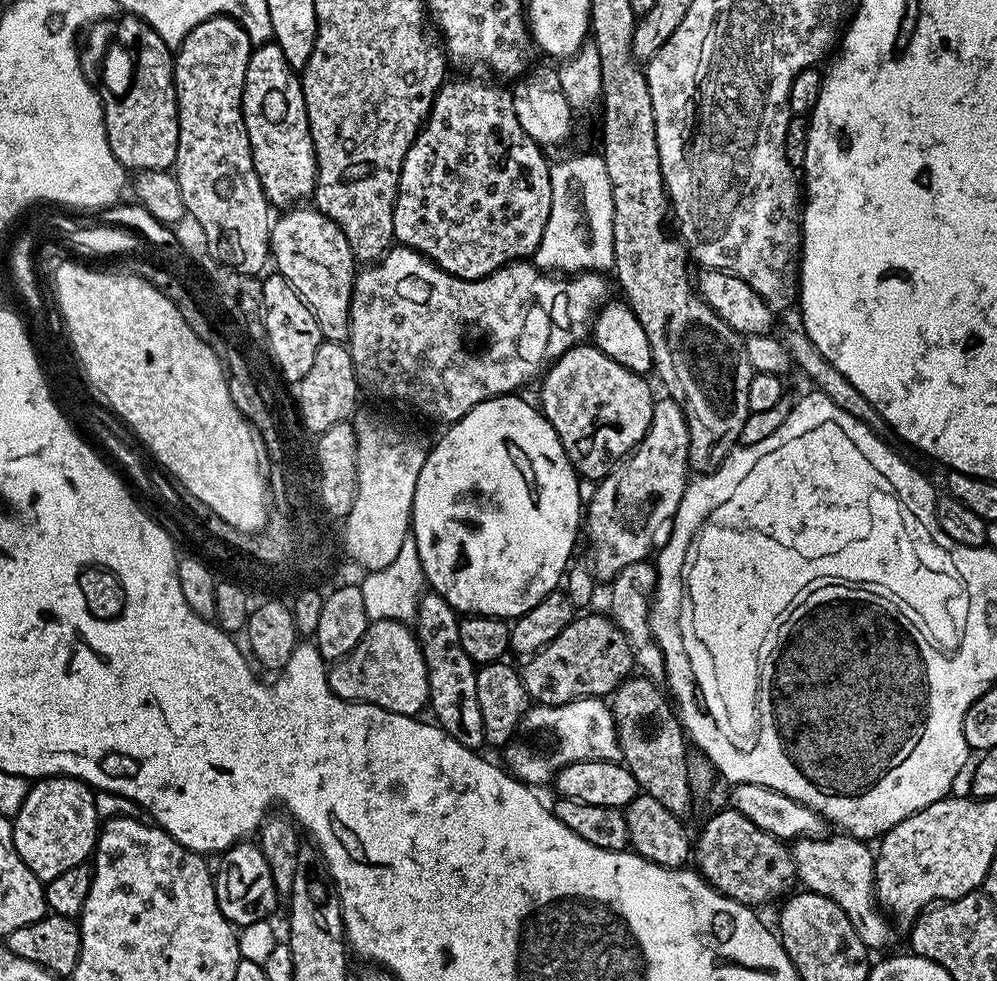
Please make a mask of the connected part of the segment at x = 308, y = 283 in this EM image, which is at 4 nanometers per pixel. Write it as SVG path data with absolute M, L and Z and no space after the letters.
M293 206L277 216L280 217L277 220L275 217L270 228L270 256L274 264L276 260L275 271L288 280L302 302L306 302L310 314L314 314L314 322L318 322L321 337L329 344L344 344L350 330L352 287L356 284L358 271L358 261L350 250L350 242L346 242L346 234L314 206Z

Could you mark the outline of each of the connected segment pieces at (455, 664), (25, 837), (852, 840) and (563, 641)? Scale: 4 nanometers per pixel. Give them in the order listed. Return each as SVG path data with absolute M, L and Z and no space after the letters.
M428 592L421 597L414 621L414 633L427 666L430 710L434 712L435 721L444 732L468 749L477 751L486 742L482 712L478 705L477 665L462 649L459 625L456 609L440 595Z
M73 776L40 778L27 789L24 800L12 820L14 846L41 882L85 863L93 855L98 835L95 791Z
M847 834L823 838L801 838L791 845L799 883L807 891L817 892L837 904L858 930L858 938L869 950L884 948L891 942L889 921L876 902L876 861L873 849L865 841Z
M588 614L577 615L554 642L523 661L524 685L536 704L558 706L571 700L608 698L633 675L633 657L620 656L622 633L615 621L607 615L584 615Z

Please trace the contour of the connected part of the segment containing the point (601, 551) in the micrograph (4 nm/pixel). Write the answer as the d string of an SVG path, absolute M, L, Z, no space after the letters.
M657 399L652 421L639 448L628 453L595 485L596 493L586 504L586 532L592 547L590 567L601 581L611 582L630 563L648 560L652 535L660 523L671 521L690 483L688 455L690 430L682 410L672 399Z

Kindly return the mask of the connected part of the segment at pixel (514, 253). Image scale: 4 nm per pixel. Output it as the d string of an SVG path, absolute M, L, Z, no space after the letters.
M449 79L436 95L428 111L428 118L424 121L416 140L410 146L406 158L402 162L400 171L400 185L396 191L396 205L394 206L394 240L397 245L412 248L423 254L442 271L449 272L463 280L481 280L489 276L506 264L527 261L535 257L538 246L542 242L542 230L546 230L546 222L550 218L550 198L552 197L552 183L550 182L550 160L543 156L541 145L532 140L522 125L512 105L512 93L492 84L483 84L480 80L452 80Z

